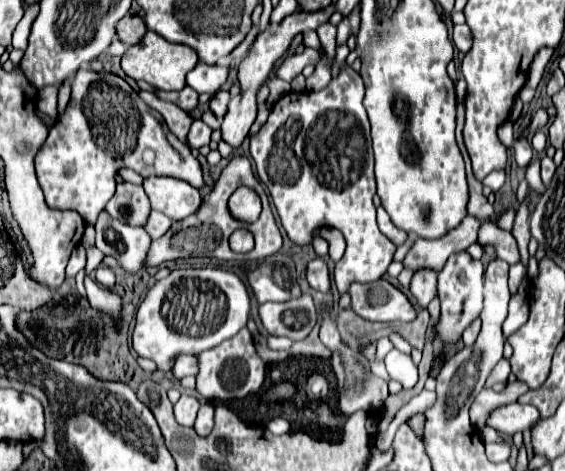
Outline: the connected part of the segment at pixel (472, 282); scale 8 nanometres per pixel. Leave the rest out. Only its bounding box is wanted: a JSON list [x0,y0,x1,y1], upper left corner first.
[435,251,483,345]

